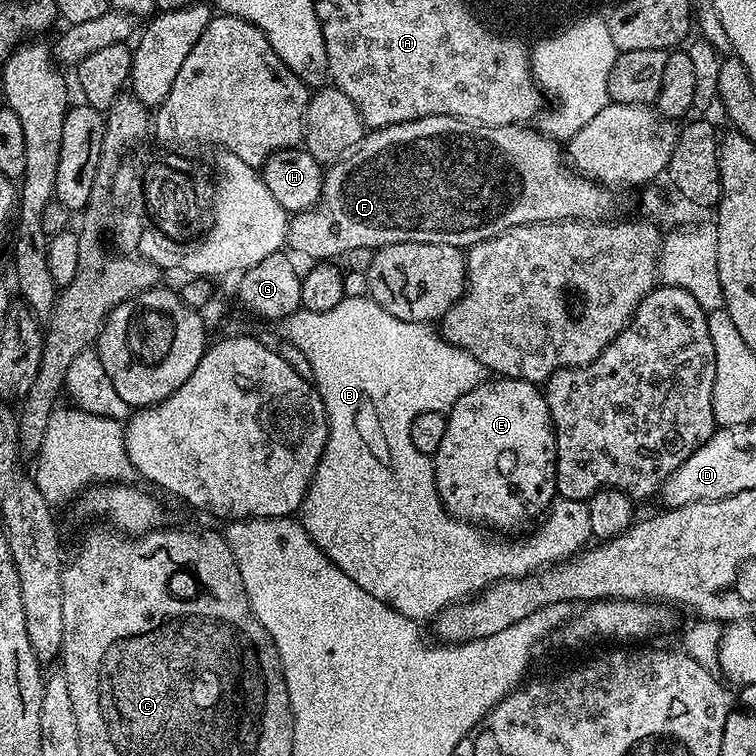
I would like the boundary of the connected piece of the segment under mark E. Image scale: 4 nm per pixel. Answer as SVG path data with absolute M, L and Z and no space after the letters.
M488 378L470 390L470 394L462 394L446 415L446 434L434 457L436 489L445 510L458 520L467 520L469 524L485 524L489 529L508 532L504 534L515 533L512 532L515 528L527 529L533 522L539 521L558 496L556 431L552 429L543 391L528 380Z

